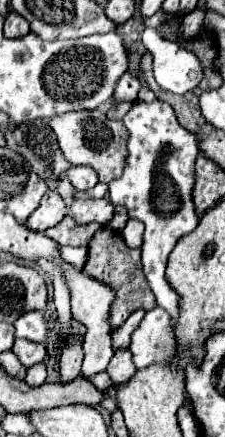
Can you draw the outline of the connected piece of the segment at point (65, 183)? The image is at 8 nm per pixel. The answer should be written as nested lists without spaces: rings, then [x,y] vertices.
[[[67,176],[61,177],[56,181],[57,183],[57,192],[61,195],[61,197],[64,200],[71,200],[72,196],[74,195],[75,188],[73,185],[70,183],[69,179]]]

